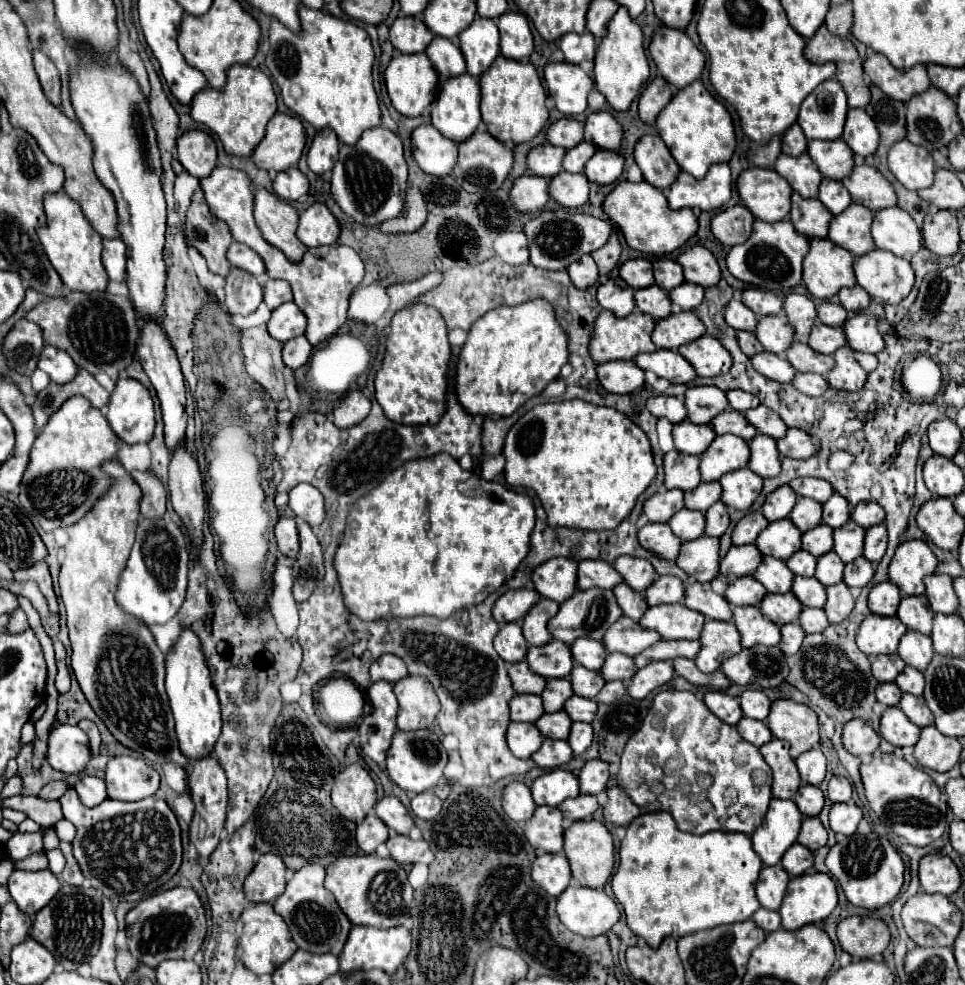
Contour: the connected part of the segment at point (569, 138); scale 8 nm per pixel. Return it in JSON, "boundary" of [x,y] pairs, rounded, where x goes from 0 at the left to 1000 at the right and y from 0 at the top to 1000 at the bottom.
{"boundary":[[[582,119],[582,121],[578,121],[576,125],[572,125],[568,129],[566,141],[568,141],[570,147],[591,151],[591,149],[597,149],[599,145],[603,145],[603,129],[605,129],[603,123]]]}

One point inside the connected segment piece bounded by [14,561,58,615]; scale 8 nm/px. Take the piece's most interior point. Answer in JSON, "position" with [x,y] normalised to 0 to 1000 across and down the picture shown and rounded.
{"position":[40,581]}

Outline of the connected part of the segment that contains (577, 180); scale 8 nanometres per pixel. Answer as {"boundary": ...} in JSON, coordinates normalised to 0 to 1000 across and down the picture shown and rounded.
{"boundary":[[[578,176],[570,182],[570,200],[582,210],[601,210],[609,204],[609,182],[607,178]]]}

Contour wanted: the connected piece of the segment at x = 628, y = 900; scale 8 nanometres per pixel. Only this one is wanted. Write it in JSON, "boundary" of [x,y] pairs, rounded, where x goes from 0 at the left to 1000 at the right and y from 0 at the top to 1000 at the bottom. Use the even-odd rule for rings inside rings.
{"boundary":[[[669,825],[649,840],[649,850],[642,858],[642,878],[634,890],[634,905],[647,921],[651,941],[661,951],[667,951],[674,961],[682,961],[692,949],[705,953],[744,939],[775,935],[788,921],[783,913],[788,882],[790,874],[781,866],[777,850],[771,846],[734,844],[730,848],[717,848],[705,844],[694,825]]]}

